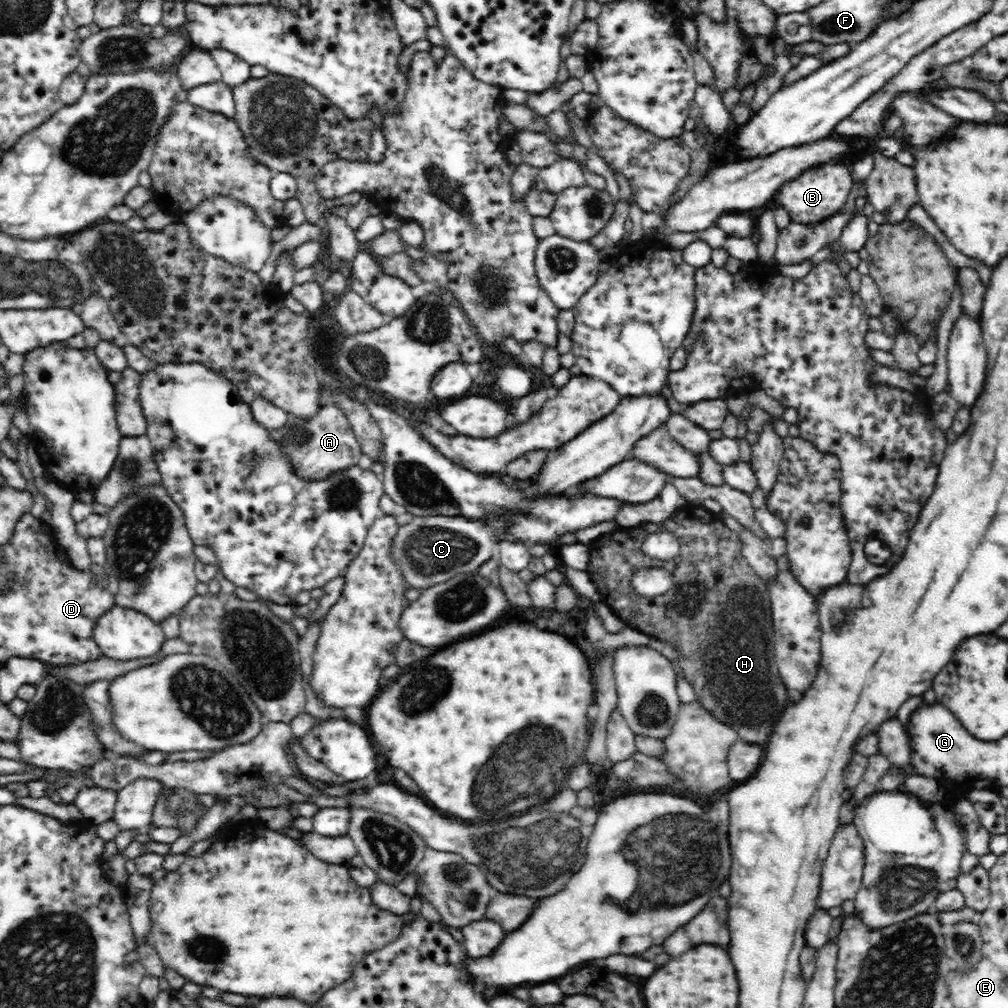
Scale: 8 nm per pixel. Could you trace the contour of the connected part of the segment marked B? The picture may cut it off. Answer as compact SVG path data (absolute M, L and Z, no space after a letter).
M818 166L806 170L800 178L786 182L775 200L784 207L790 215L792 223L816 224L827 222L828 218L839 213L840 209L846 203L850 190L852 190L852 175L846 166Z

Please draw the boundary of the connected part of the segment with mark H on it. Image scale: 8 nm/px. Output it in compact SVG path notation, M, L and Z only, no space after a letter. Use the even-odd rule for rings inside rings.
M688 500L674 510L664 522L641 523L637 527L620 527L604 534L588 544L592 560L604 560L600 568L588 568L587 573L594 582L600 600L620 616L625 617L628 633L638 631L668 642L670 646L684 652L680 662L685 677L694 688L697 701L709 710L714 718L738 733L740 741L762 744L769 740L782 710L788 704L788 690L781 679L774 652L775 632L770 612L770 599L764 581L755 573L742 555L742 542L739 535L728 528L719 516L708 510L702 502ZM668 532L679 541L678 557L669 561L650 559L644 555L641 545L650 534ZM641 568L663 568L674 574L672 592L665 596L645 596L634 594L631 576Z

